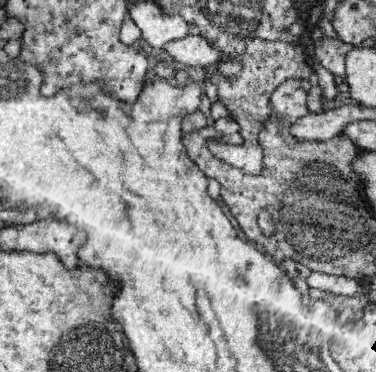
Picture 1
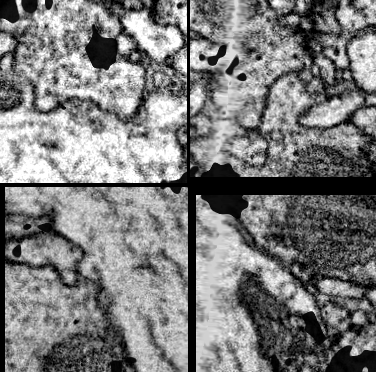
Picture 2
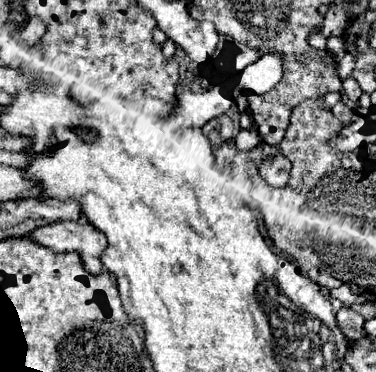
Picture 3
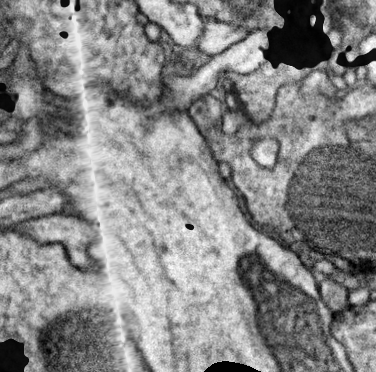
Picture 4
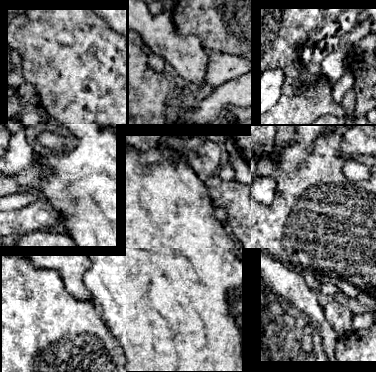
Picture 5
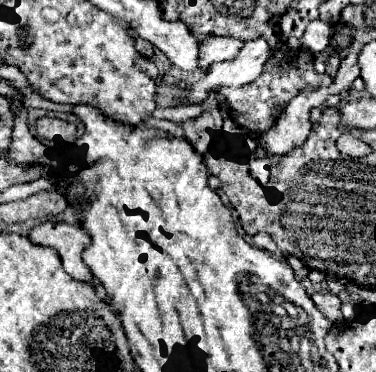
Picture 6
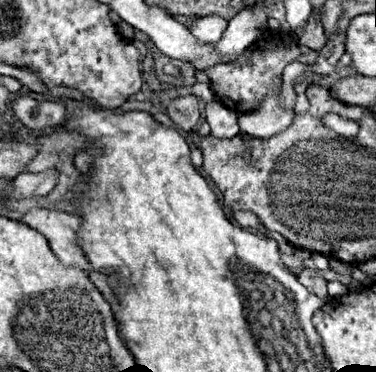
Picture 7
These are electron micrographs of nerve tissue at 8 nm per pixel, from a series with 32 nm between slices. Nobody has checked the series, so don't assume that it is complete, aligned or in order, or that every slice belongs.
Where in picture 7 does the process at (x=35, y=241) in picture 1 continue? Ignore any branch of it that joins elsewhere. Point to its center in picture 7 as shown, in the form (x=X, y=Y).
(x=63, y=231)

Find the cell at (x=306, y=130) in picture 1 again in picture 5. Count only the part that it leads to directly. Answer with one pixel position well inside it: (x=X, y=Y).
(x=370, y=139)

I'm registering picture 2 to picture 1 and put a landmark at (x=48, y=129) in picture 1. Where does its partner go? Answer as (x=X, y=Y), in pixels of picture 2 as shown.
(x=45, y=141)

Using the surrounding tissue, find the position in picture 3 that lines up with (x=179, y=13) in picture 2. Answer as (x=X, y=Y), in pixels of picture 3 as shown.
(x=215, y=9)

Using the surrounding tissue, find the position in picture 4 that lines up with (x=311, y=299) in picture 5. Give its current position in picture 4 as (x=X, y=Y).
(x=306, y=276)

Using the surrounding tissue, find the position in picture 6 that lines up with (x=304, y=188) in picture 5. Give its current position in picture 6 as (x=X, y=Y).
(x=299, y=165)

